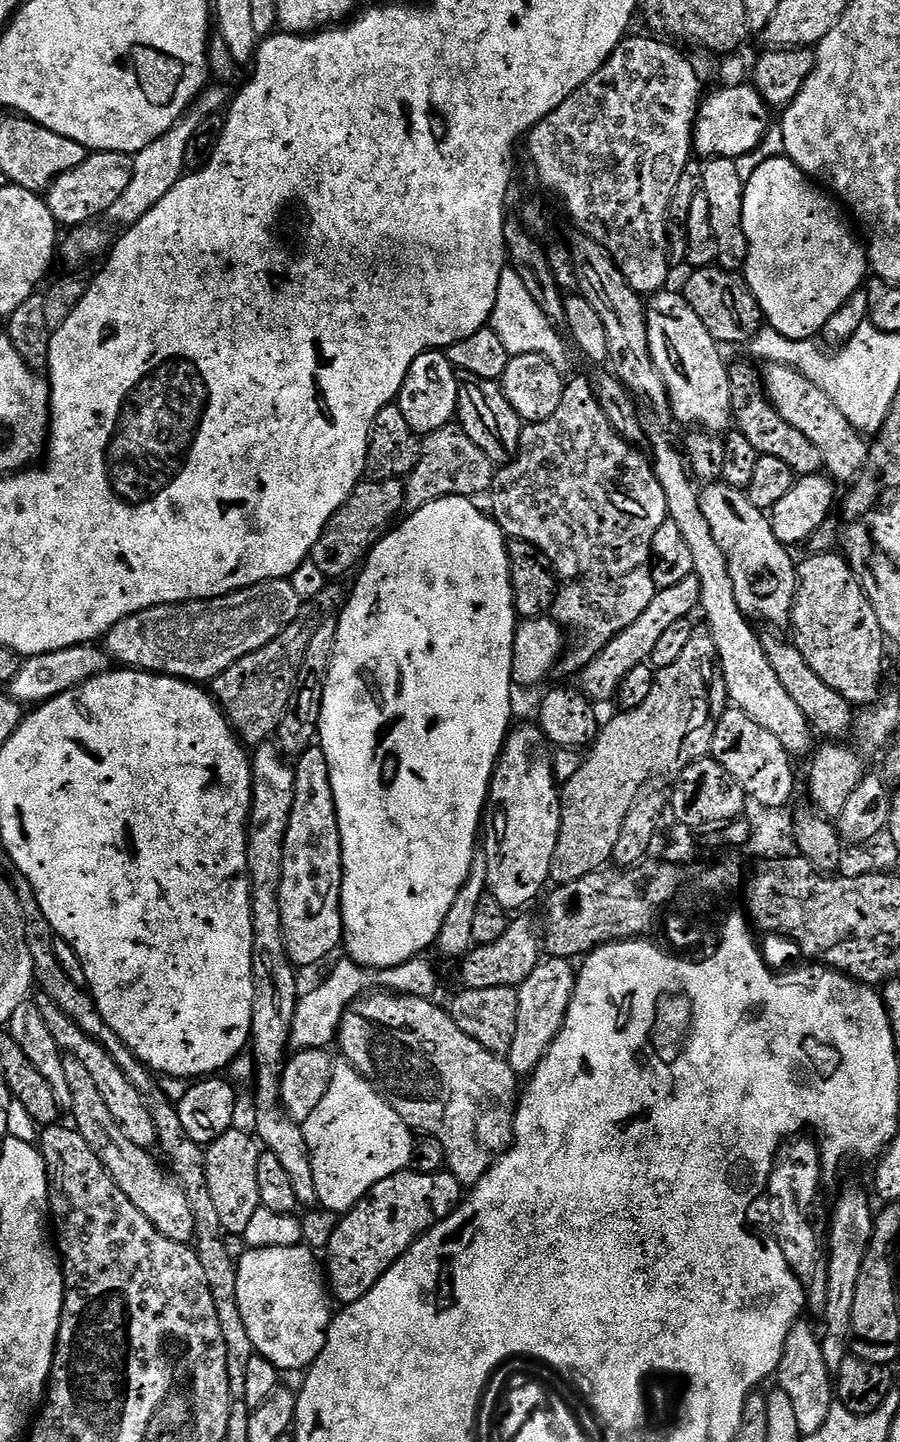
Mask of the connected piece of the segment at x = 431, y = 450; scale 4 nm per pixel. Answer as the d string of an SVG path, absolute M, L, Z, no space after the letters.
M459 423L447 424L423 437L418 466L414 466L404 485L404 508L415 510L447 496L477 498L491 489L493 475L494 466L490 458L470 442Z

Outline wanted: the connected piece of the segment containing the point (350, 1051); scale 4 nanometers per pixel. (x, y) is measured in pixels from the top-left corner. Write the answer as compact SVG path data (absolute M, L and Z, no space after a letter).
M379 990L365 994L346 1010L340 1023L338 1048L344 1051L343 1059L376 1087L409 1128L442 1142L447 1171L458 1178L461 1186L477 1184L511 1148L518 1103L516 1071L505 1057L495 1056L474 1042L470 1034L462 1034L451 1015L436 1002Z

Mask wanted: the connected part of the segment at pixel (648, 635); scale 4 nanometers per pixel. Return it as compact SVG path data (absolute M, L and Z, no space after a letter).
M693 574L690 578L682 578L678 586L661 588L657 591L655 598L646 606L645 612L640 615L638 622L634 626L626 626L622 634L618 634L603 650L591 660L579 673L579 687L585 696L593 702L599 700L610 701L617 695L619 687L622 686L623 679L639 664L645 663L651 657L654 646L658 643L658 637L674 626L674 622L687 620L700 607L700 579Z

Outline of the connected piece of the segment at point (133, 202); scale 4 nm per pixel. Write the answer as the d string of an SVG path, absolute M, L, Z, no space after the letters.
M224 86L205 87L192 103L192 107L184 113L183 118L175 126L166 130L162 138L150 142L150 146L135 153L134 178L130 178L130 187L122 194L122 198L118 198L114 206L110 206L106 214L107 219L112 219L116 224L124 224L123 226L137 224L151 208L158 206L158 202L162 202L162 198L166 198L166 194L170 194L170 190L174 190L174 186L186 172L184 163L190 137L197 132L206 118L223 113L229 107L230 92L229 96L228 92L229 89Z

